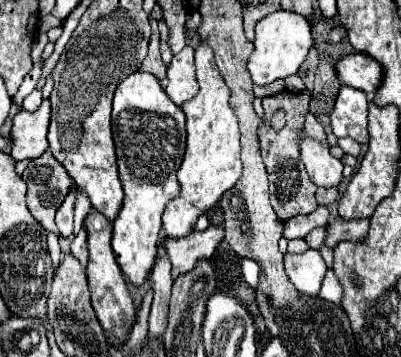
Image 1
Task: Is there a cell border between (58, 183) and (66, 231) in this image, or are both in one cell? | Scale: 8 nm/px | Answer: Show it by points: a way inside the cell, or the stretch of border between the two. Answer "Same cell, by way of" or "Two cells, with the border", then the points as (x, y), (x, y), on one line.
Two cells, with the border (59, 235), (59, 230), (55, 223), (55, 215), (62, 202), (66, 199), (69, 189), (74, 188)

